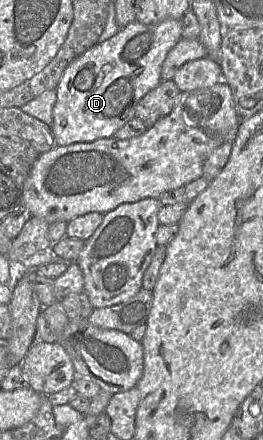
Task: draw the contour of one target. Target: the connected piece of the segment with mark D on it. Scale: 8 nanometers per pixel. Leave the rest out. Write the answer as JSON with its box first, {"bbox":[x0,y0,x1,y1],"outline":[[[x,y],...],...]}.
{"bbox":[52,19,181,146],"outline":[[[167,19],[156,24],[143,24],[136,20],[119,29],[111,38],[98,42],[74,59],[63,72],[55,88],[57,99],[53,107],[52,131],[57,144],[66,146],[113,137],[116,131],[135,117],[138,102],[161,83],[163,62],[181,36],[181,20]]]}

